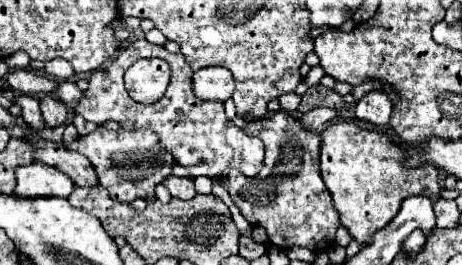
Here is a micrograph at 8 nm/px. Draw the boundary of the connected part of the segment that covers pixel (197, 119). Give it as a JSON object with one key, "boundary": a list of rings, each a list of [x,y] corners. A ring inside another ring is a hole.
{"boundary":[[[146,39],[134,41],[130,47],[122,49],[120,55],[110,61],[110,65],[94,71],[90,75],[90,85],[84,91],[84,97],[76,103],[74,113],[82,115],[86,121],[102,125],[106,121],[116,121],[124,129],[152,129],[160,135],[160,143],[176,155],[176,161],[190,169],[194,177],[206,175],[214,177],[224,173],[226,169],[238,169],[246,177],[256,177],[260,173],[264,161],[264,145],[260,139],[244,135],[224,113],[224,103],[216,101],[200,101],[192,93],[192,75],[194,71],[186,63],[182,53],[168,53],[164,47],[152,45]],[[142,57],[158,57],[166,59],[172,69],[172,81],[164,97],[152,105],[140,105],[132,101],[124,89],[124,71]]]}

